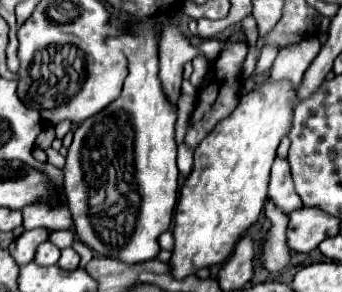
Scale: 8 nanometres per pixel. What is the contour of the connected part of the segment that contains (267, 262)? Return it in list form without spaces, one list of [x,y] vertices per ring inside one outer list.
[[[271,200],[265,202],[265,216],[271,220],[271,230],[265,236],[265,244],[263,244],[263,254],[261,254],[261,262],[267,270],[275,272],[287,266],[289,262],[289,248],[285,242],[285,228],[287,228],[287,214],[279,212],[279,208],[275,208],[271,204]]]

